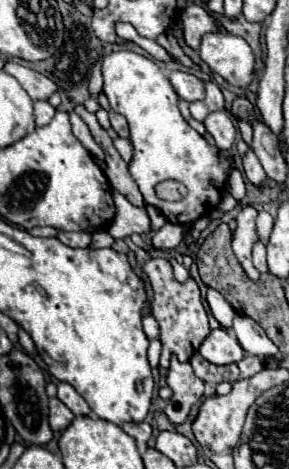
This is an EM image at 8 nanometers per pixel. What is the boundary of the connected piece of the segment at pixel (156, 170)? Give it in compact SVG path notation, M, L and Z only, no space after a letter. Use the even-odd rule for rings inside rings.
M113 51L103 59L103 91L111 107L121 113L131 131L133 157L129 161L129 173L137 181L145 205L157 207L163 217L171 223L187 225L195 223L199 217L209 215L217 209L229 175L233 171L233 161L225 159L215 145L209 145L181 115L179 95L169 83L167 75L161 71L159 63L151 57L133 51ZM161 179L175 179L187 187L187 195L181 201L161 201L157 199L153 187Z

